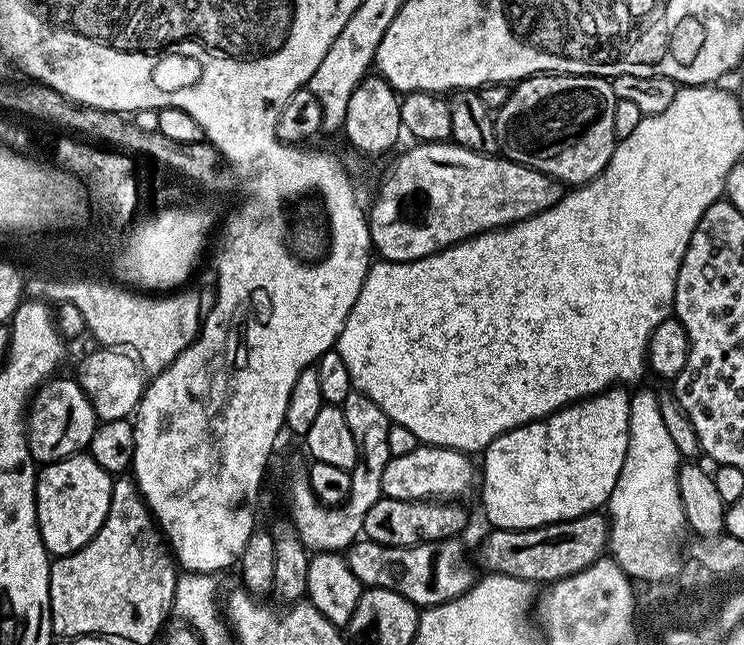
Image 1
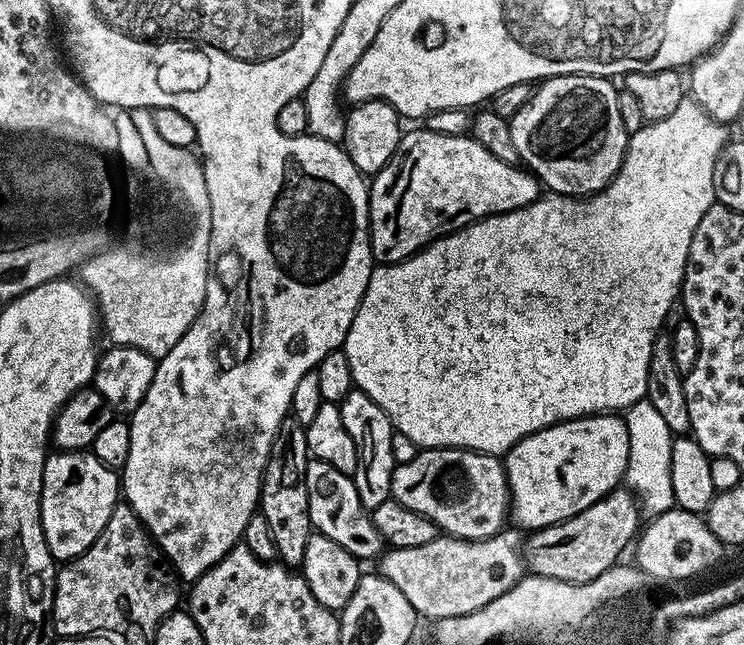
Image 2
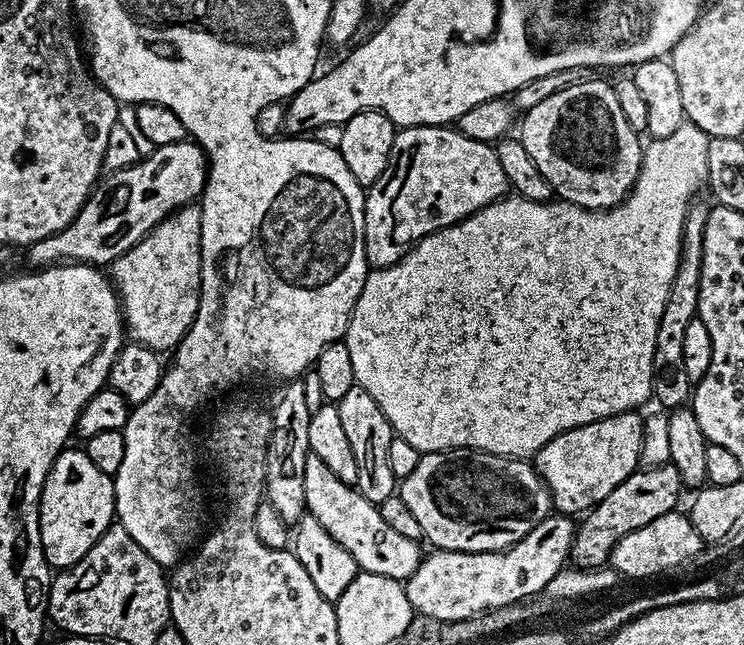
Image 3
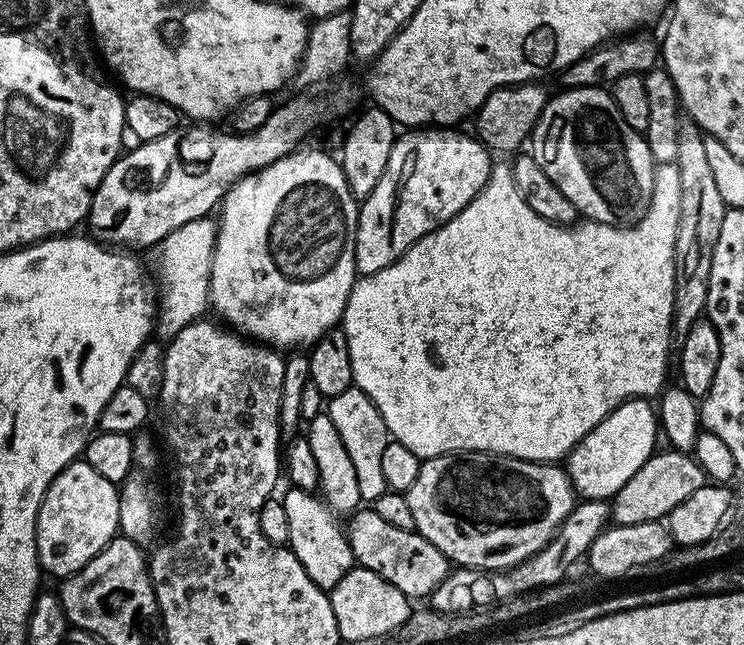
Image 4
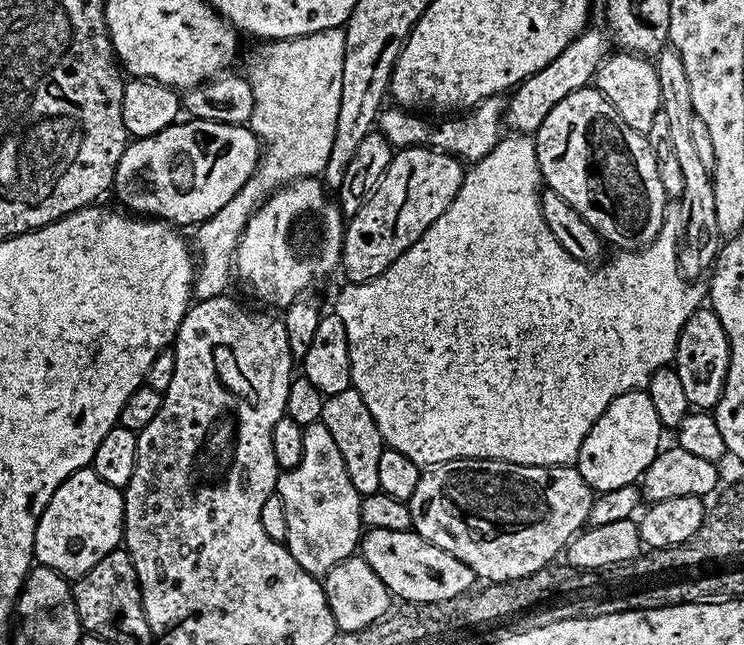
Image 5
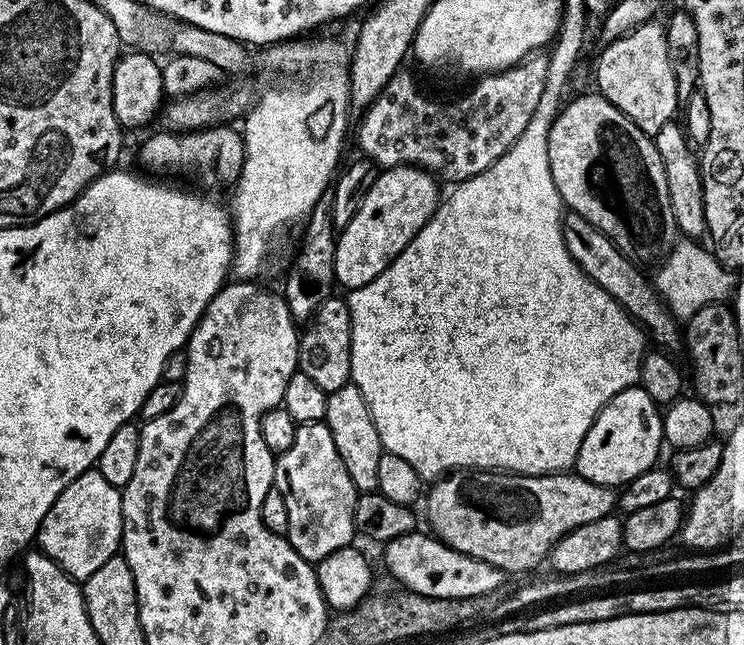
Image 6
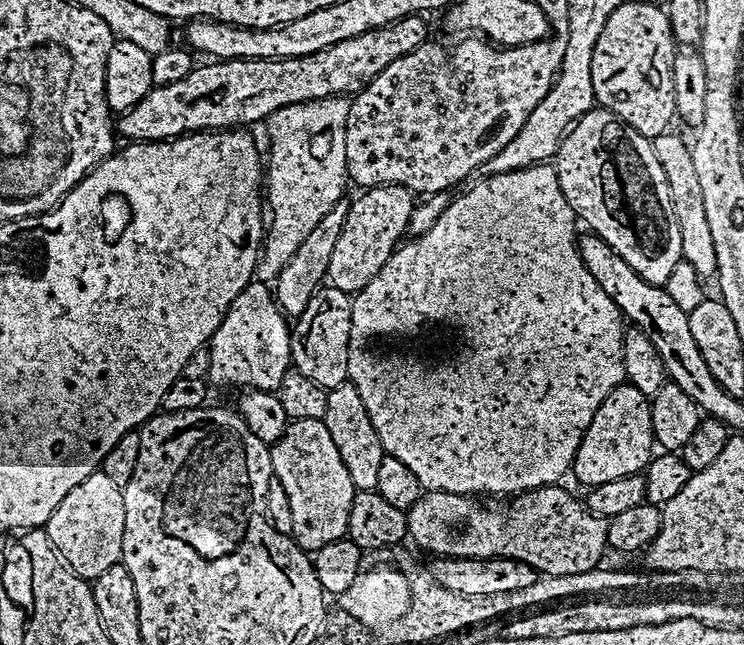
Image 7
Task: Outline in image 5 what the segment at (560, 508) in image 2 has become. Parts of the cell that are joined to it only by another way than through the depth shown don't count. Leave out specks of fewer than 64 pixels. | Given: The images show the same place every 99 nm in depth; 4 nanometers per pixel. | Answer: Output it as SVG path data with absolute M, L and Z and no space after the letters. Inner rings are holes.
M627 392L601 414L598 422L590 426L586 438L582 438L574 461L575 474L585 489L596 494L628 488L657 452L660 436L662 429L658 414L654 414L651 395L648 392Z

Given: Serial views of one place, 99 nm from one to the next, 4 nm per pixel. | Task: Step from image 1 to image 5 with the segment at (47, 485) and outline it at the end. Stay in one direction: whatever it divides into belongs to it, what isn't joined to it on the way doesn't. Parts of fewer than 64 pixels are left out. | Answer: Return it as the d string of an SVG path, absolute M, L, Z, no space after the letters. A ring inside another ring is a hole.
M87 467L74 470L54 486L50 498L46 498L46 506L36 518L36 537L32 540L32 554L37 569L47 575L56 577L61 582L77 580L98 558L102 558L109 550L121 543L126 532L126 504L120 501L121 493L117 489L106 486L102 478L89 472Z

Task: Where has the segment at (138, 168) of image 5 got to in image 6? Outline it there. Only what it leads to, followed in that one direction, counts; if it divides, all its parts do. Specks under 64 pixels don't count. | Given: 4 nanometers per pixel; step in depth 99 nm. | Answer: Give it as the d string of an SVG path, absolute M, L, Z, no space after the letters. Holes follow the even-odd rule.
M217 126L214 128L201 128L198 132L166 132L163 130L156 130L156 133L153 134L152 137L149 138L148 141L145 142L144 145L140 148L140 160L145 164L146 167L149 168L149 173L152 174L160 174L156 172L197 172L198 175L204 176L207 172L212 172L216 168L216 176L220 180L229 180L229 182L235 182L240 179L240 171L242 170L242 162L244 161L244 137L241 135L239 131L236 132L232 126Z

